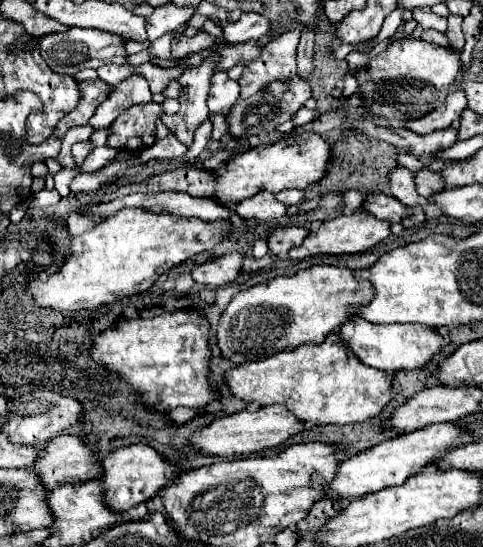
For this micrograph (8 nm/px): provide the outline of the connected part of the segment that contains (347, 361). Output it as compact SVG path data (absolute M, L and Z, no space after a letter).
M331 334L323 344L305 344L289 352L279 352L259 362L245 362L227 374L231 392L245 402L283 404L299 420L315 424L353 424L379 416L393 400L391 374L365 366L339 334Z

